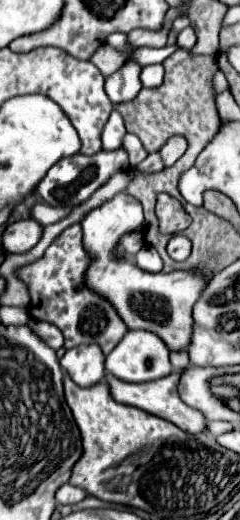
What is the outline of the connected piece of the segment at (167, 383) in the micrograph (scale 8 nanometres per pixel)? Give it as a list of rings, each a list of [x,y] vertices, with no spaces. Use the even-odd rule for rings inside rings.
[[[173,372],[161,380],[153,380],[145,383],[128,383],[123,380],[117,380],[113,374],[105,374],[105,384],[109,386],[109,394],[113,396],[115,402],[119,404],[127,404],[133,408],[141,408],[153,416],[159,416],[163,420],[173,422],[177,428],[189,432],[189,434],[197,434],[197,432],[205,432],[205,418],[201,418],[201,412],[189,408],[177,394],[177,380],[179,380],[179,372]]]

